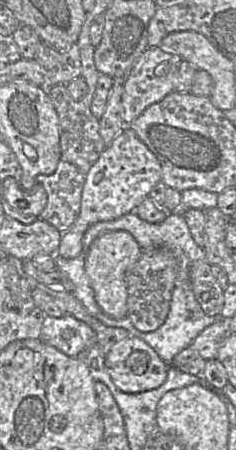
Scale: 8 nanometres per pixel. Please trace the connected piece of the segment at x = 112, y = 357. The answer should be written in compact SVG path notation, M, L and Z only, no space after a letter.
M129 336L112 346L104 364L114 385L125 393L140 393L159 387L167 378L168 366L144 340Z

